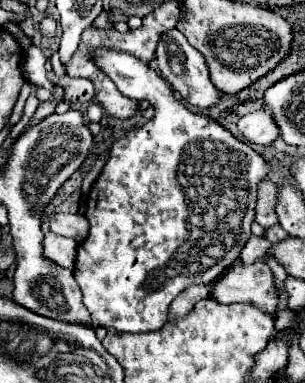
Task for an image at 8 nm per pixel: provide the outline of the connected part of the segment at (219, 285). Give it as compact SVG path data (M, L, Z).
M256 260L250 266L236 262L214 282L210 298L218 300L220 304L252 302L270 314L274 314L278 302L274 276L264 260Z

